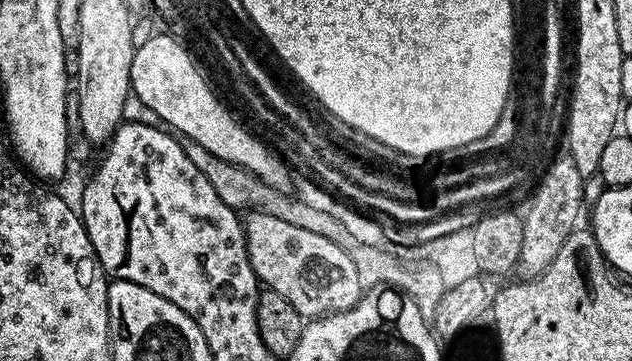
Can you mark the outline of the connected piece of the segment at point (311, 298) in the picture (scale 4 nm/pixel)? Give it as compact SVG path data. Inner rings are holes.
M257 212L247 213L244 225L248 256L259 283L265 289L280 292L280 296L284 296L284 300L288 300L288 304L292 304L292 308L296 308L296 312L300 312L303 318L313 320L325 318L327 314L339 314L361 300L364 290L351 257L327 237L316 236L316 232L307 232L305 228L296 228L296 224L288 224L288 220L276 220L276 216Z

